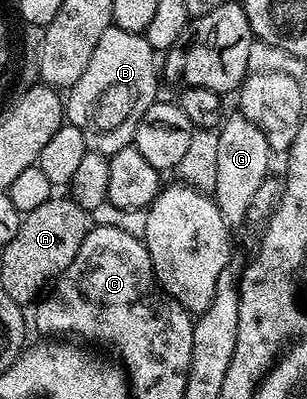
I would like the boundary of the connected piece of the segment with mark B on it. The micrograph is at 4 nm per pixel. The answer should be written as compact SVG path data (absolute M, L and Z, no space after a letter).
M118 28L102 31L102 39L86 63L86 71L66 93L67 124L82 131L93 153L114 154L132 144L132 136L146 111L157 100L158 53L150 47L143 33L131 33Z

